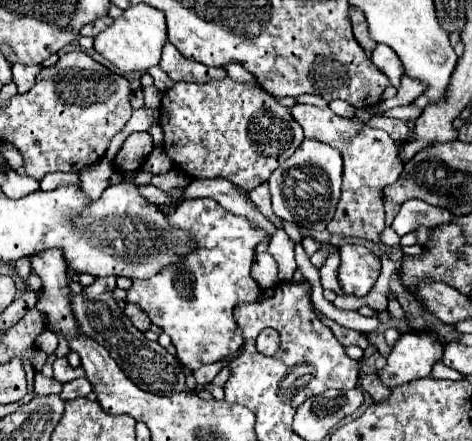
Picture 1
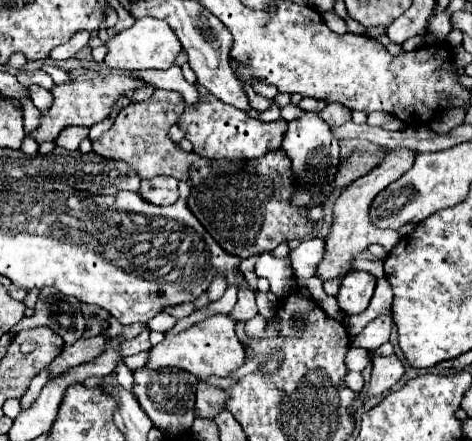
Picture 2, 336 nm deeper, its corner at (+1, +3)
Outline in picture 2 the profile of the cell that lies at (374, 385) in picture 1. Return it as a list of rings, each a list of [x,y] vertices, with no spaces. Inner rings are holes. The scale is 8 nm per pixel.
[[[349,371],[347,377],[345,377],[345,385],[347,385],[351,391],[359,393],[359,391],[363,389],[363,375],[361,375],[361,373],[353,373],[353,371]]]

